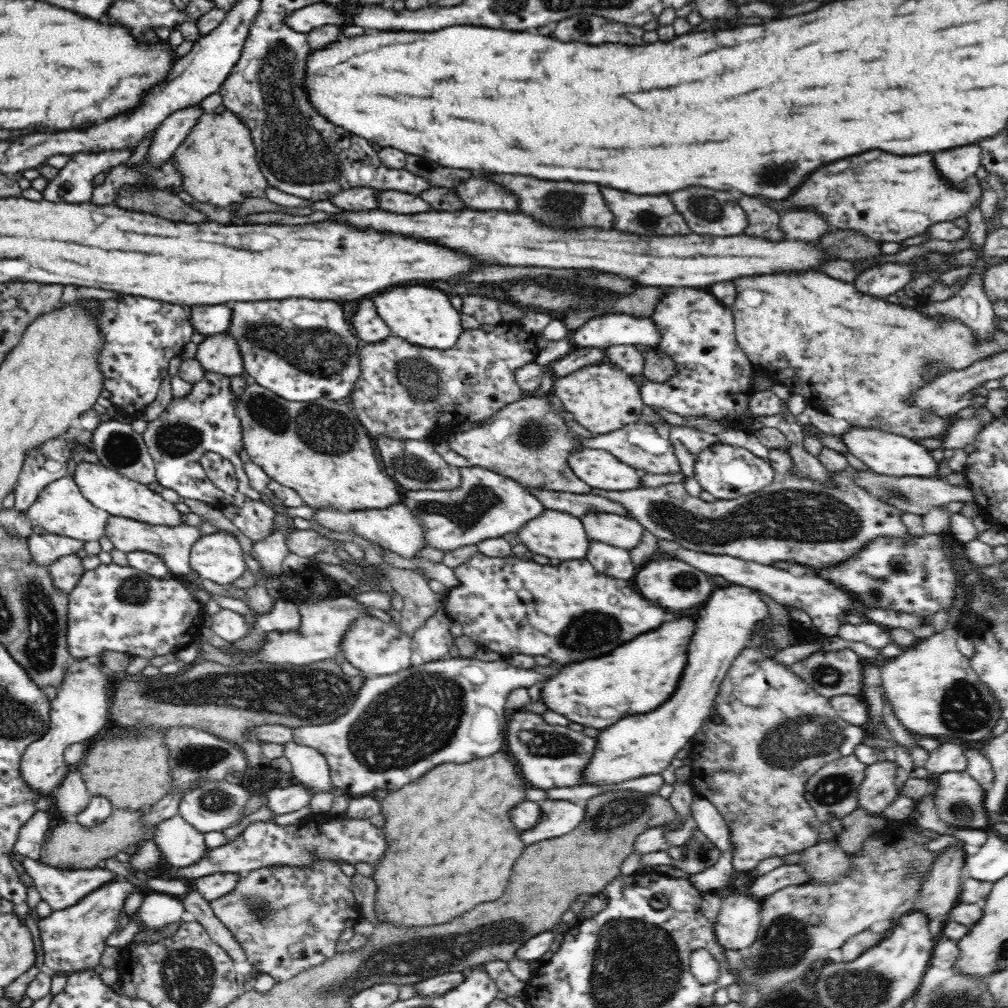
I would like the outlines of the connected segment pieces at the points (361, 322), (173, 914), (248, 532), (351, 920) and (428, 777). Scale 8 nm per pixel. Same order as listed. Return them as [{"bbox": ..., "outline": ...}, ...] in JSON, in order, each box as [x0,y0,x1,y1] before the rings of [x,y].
[{"bbox":[354,300,392,343],"outline":[[[370,300],[360,302],[358,312],[354,314],[354,328],[365,343],[380,342],[392,334],[390,328],[376,314],[376,306]]]},{"bbox":[133,892,184,930],"outline":[[[154,892],[143,898],[133,920],[144,926],[143,930],[164,930],[168,924],[180,922],[184,911],[182,897]]]},{"bbox":[221,491,276,542],"outline":[[[237,491],[232,504],[222,506],[221,511],[253,542],[272,534],[270,530],[276,513],[262,501],[252,500]]]},{"bbox":[209,862,361,981],"outline":[[[320,862],[308,868],[260,868],[243,875],[234,890],[215,898],[209,906],[220,921],[234,933],[246,953],[247,962],[276,981],[320,964],[336,954],[336,943],[343,930],[351,929],[361,918],[352,891],[352,880],[334,863]]]},{"bbox":[373,749,531,926],"outline":[[[504,749],[466,764],[437,764],[415,781],[390,792],[380,801],[381,813],[388,820],[384,830],[388,832],[390,852],[373,878],[378,882],[378,918],[388,918],[400,926],[432,926],[448,922],[480,902],[500,898],[510,882],[516,860],[526,848],[510,812],[528,798],[531,787],[520,772],[516,757]]]}]

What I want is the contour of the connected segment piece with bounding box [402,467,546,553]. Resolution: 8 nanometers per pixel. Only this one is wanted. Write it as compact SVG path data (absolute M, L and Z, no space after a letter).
M459 468L460 482L457 487L446 490L422 489L415 491L404 490L404 500L412 511L420 516L427 527L427 542L431 548L450 553L468 545L478 545L487 539L503 538L510 532L518 532L533 518L546 511L544 503L530 492L521 482L497 472L482 468Z

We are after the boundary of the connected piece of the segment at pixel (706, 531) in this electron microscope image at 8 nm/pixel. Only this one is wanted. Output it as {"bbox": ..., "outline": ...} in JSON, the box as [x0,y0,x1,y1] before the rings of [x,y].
{"bbox":[590,447,908,568],"outline":[[[772,447],[769,449],[770,464],[773,466],[775,475],[773,481],[767,484],[764,489],[750,493],[749,495],[744,495],[741,497],[733,498],[729,503],[725,500],[715,500],[714,502],[706,502],[700,497],[691,496],[684,487],[684,481],[678,483],[664,484],[663,486],[658,486],[658,488],[637,488],[625,491],[615,491],[615,490],[604,490],[603,488],[591,488],[590,494],[594,496],[601,496],[602,498],[611,500],[616,504],[619,504],[626,515],[630,516],[632,519],[639,521],[644,528],[648,529],[650,533],[656,536],[660,541],[669,541],[675,543],[676,545],[693,552],[707,553],[714,555],[729,555],[744,561],[754,561],[763,565],[774,564],[777,561],[796,561],[797,564],[804,563],[811,565],[814,568],[827,567],[830,564],[837,563],[838,561],[846,560],[846,558],[852,556],[862,545],[868,544],[868,541],[874,540],[878,535],[894,535],[894,536],[906,536],[908,535],[908,530],[902,522],[903,512],[900,511],[896,505],[888,503],[888,501],[880,499],[880,497],[872,495],[870,490],[866,487],[862,487],[858,480],[856,480],[857,470],[848,465],[848,468],[843,468],[839,471],[829,471],[828,478],[830,478],[830,484],[828,482],[818,482],[818,480],[812,480],[804,474],[798,474],[796,472],[796,464],[794,460],[790,457],[789,448],[784,447]]]}

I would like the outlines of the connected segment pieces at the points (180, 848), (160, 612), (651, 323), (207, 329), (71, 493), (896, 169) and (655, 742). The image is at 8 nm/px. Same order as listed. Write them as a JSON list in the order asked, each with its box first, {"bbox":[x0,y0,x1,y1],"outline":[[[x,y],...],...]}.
[{"bbox":[153,814,211,868],"outline":[[[179,814],[158,824],[153,838],[166,862],[175,868],[190,868],[202,862],[211,850],[204,842],[204,833]]]},{"bbox":[68,564,204,659],"outline":[[[101,564],[85,570],[78,585],[68,594],[68,645],[72,658],[98,658],[104,652],[120,652],[130,656],[152,659],[176,653],[198,641],[203,627],[204,605],[192,595],[178,578],[156,579],[132,566]]]},{"bbox":[569,314,662,350],"outline":[[[610,314],[588,320],[584,326],[570,333],[569,340],[574,347],[641,344],[657,350],[662,342],[662,333],[652,316]]]},{"bbox":[191,304,233,336],"outline":[[[211,304],[191,307],[191,322],[195,332],[204,336],[224,332],[233,318],[232,304]]]},{"bbox":[28,476,110,541],"outline":[[[72,476],[60,477],[43,488],[28,507],[28,518],[46,530],[46,533],[71,536],[77,540],[98,541],[105,535],[110,514],[90,503],[80,491]]]},{"bbox":[788,148,984,242],"outline":[[[880,148],[836,160],[824,168],[818,168],[808,176],[804,188],[796,192],[788,206],[808,206],[828,216],[830,231],[850,229],[862,231],[880,242],[902,242],[925,234],[939,222],[952,221],[967,216],[972,208],[980,207],[984,186],[978,176],[969,176],[963,184],[952,184],[934,164],[934,154],[896,156]]]},{"bbox":[584,584,767,784],"outline":[[[732,584],[710,595],[698,610],[698,623],[690,644],[690,666],[684,672],[684,680],[674,698],[652,712],[626,716],[604,727],[598,734],[599,747],[595,758],[588,764],[584,784],[617,783],[645,774],[661,773],[699,731],[714,704],[714,696],[718,694],[726,670],[748,646],[753,645],[749,632],[754,623],[767,614],[766,603],[755,590],[747,587]]]}]

